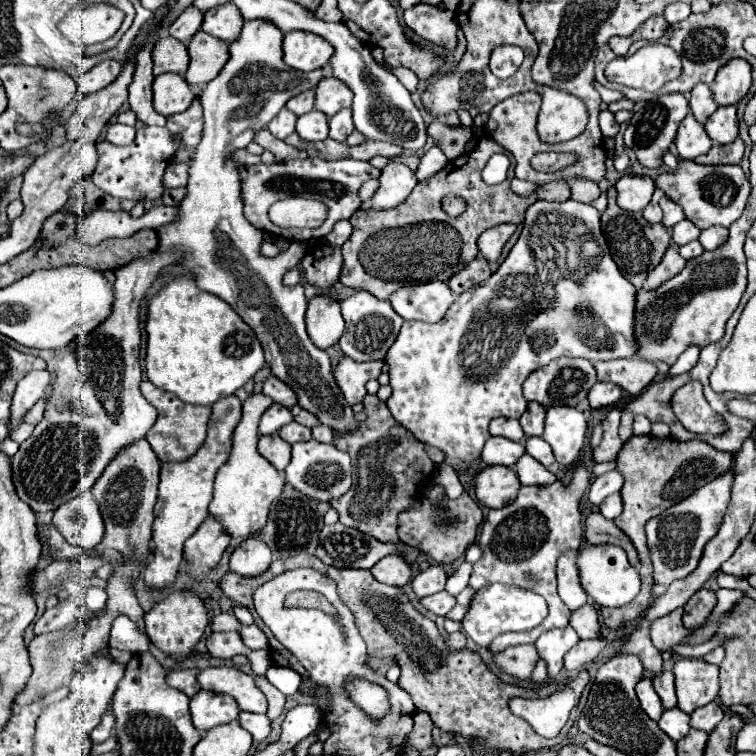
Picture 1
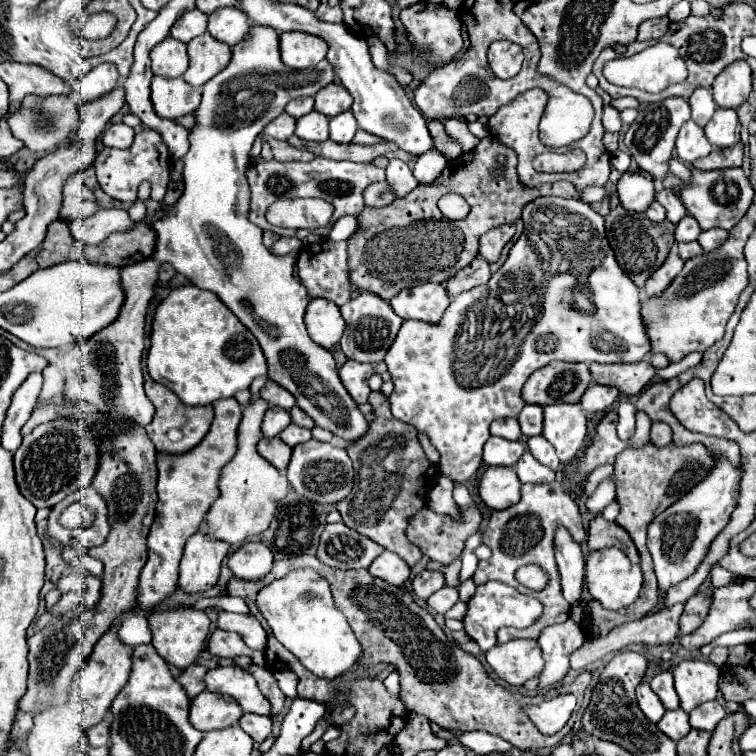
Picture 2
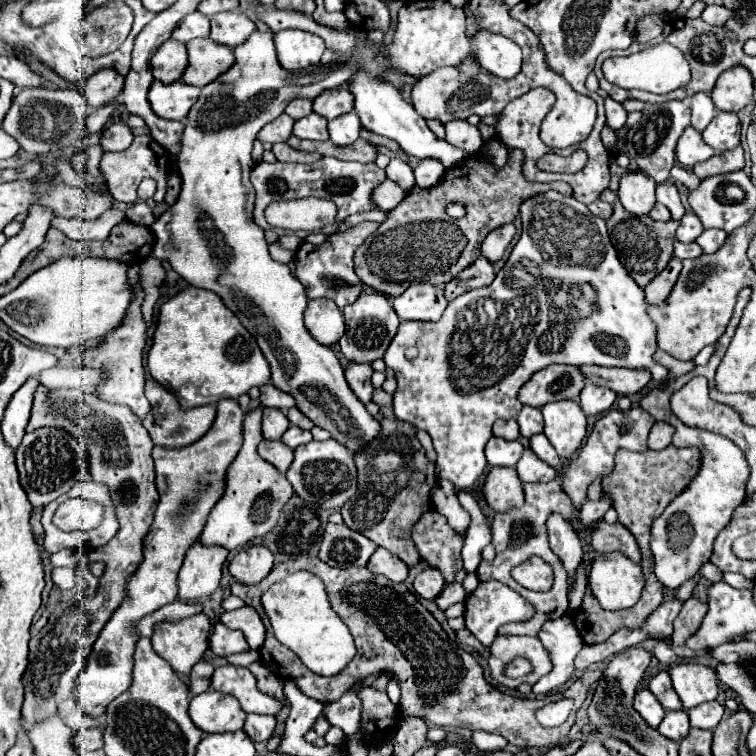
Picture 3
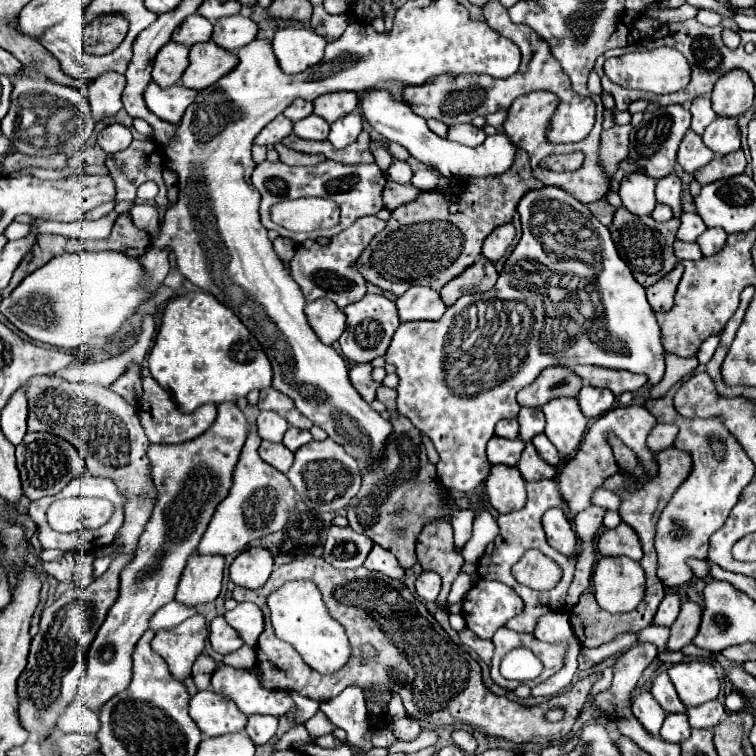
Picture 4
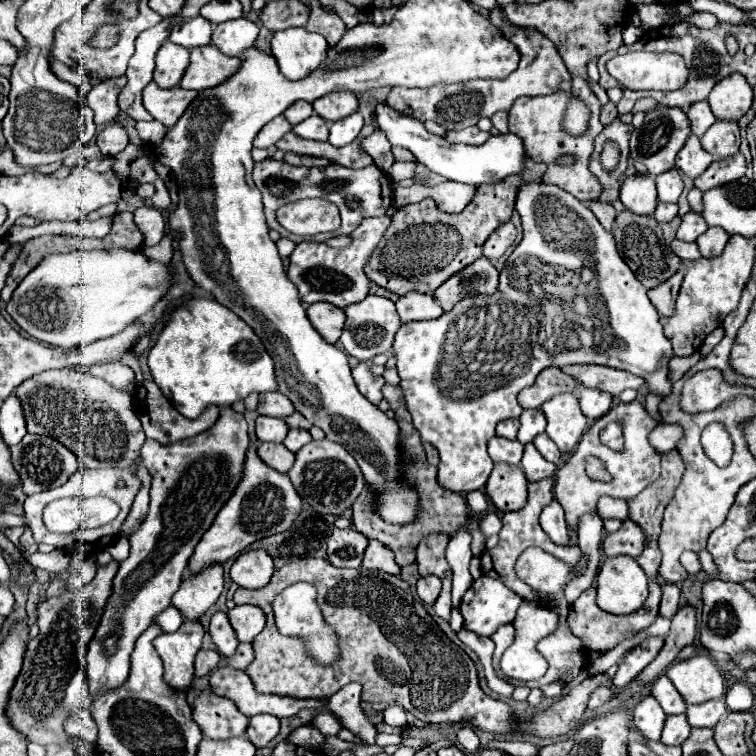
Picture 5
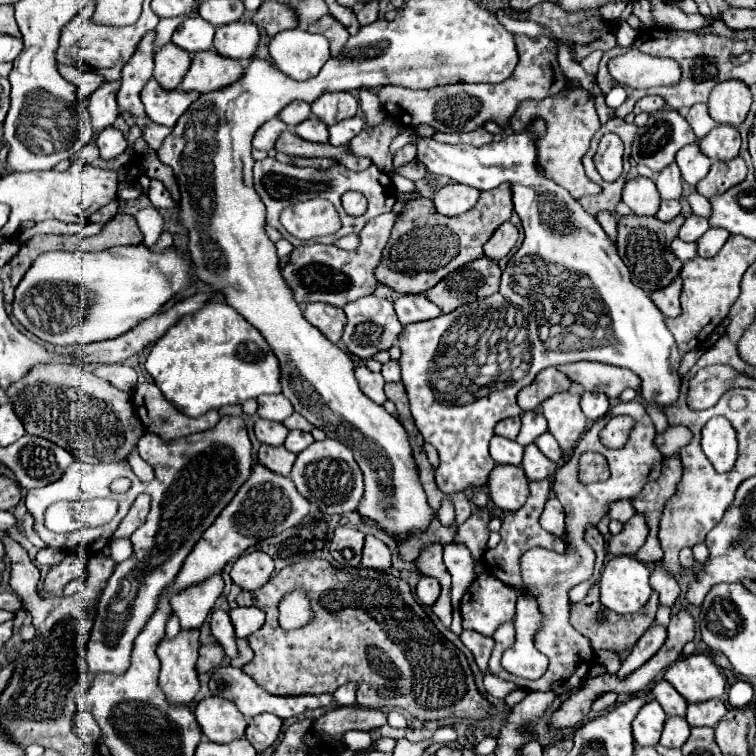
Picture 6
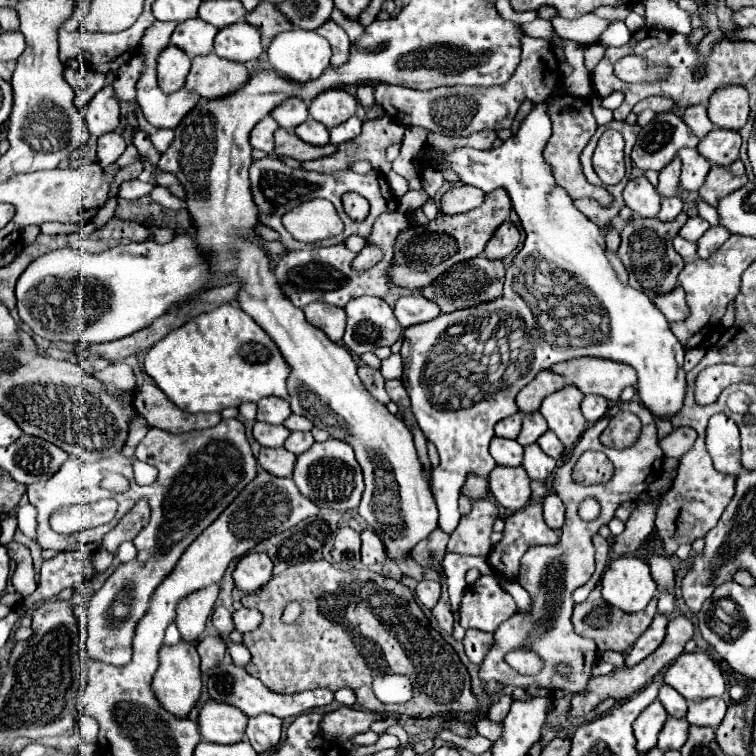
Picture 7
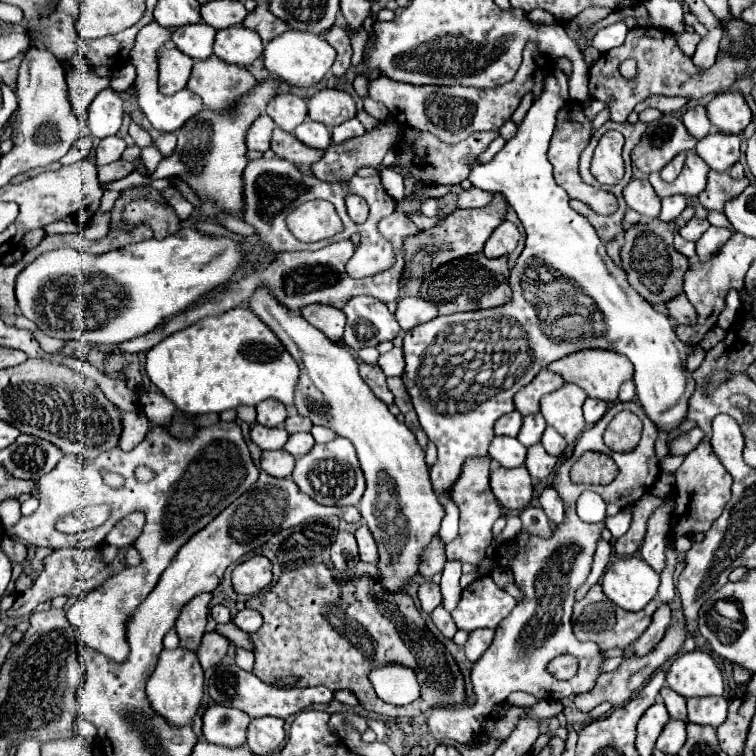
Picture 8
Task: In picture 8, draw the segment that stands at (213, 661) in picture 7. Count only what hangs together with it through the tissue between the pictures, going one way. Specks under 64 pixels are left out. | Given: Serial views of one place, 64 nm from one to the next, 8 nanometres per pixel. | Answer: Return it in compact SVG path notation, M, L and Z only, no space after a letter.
M208 632L208 634L204 634L202 644L200 644L198 650L196 650L202 668L208 670L208 668L216 666L216 664L226 656L228 646L230 646L230 642L228 642L224 636L220 636L218 632Z

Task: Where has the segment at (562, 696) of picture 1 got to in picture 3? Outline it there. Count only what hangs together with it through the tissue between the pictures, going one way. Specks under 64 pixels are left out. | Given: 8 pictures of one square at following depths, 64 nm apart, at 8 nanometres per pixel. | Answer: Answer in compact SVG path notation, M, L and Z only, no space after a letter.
M561 699L557 702L551 702L536 712L536 720L544 726L544 728L552 728L552 726L560 726L566 722L568 714L572 712L574 702L572 699Z

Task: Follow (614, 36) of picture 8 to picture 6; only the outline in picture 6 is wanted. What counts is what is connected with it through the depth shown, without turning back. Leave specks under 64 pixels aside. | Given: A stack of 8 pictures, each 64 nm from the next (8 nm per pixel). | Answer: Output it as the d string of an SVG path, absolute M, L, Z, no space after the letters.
M626 22L616 24L616 38L618 38L618 46L626 46L626 48L630 48L630 46L634 44L636 36L638 36L638 30L634 30L632 26L628 26Z

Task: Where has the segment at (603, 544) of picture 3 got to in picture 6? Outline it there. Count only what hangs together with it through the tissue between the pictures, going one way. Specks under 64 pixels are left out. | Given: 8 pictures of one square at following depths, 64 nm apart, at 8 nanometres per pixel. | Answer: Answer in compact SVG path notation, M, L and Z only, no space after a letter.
M632 516L624 524L622 532L608 538L606 548L612 556L620 556L620 554L634 556L644 546L646 534L648 534L648 526L644 524L644 518L642 516Z

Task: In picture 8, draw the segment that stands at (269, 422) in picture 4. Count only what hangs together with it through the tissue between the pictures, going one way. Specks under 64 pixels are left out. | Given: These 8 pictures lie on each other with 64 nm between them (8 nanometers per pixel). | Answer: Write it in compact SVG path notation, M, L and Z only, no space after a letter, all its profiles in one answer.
M256 424L250 432L250 438L254 444L258 444L262 450L280 450L284 448L286 440L288 440L288 432L282 426L276 428L268 428L262 424Z

